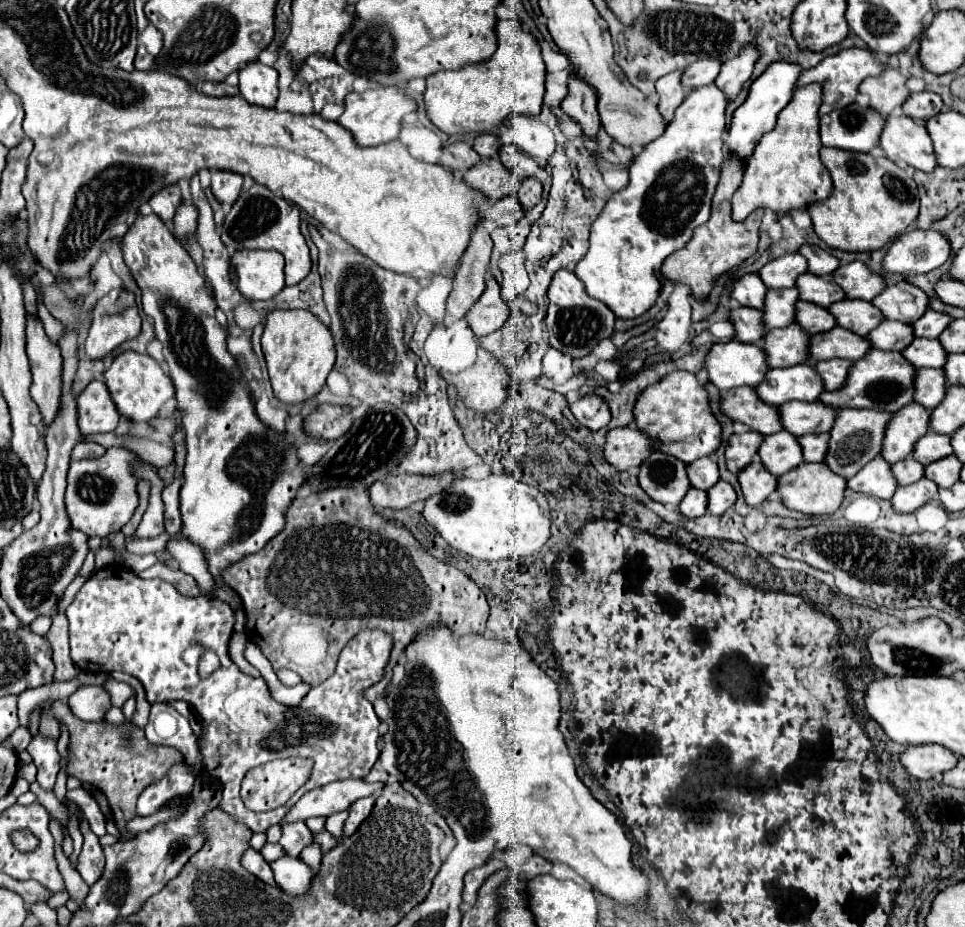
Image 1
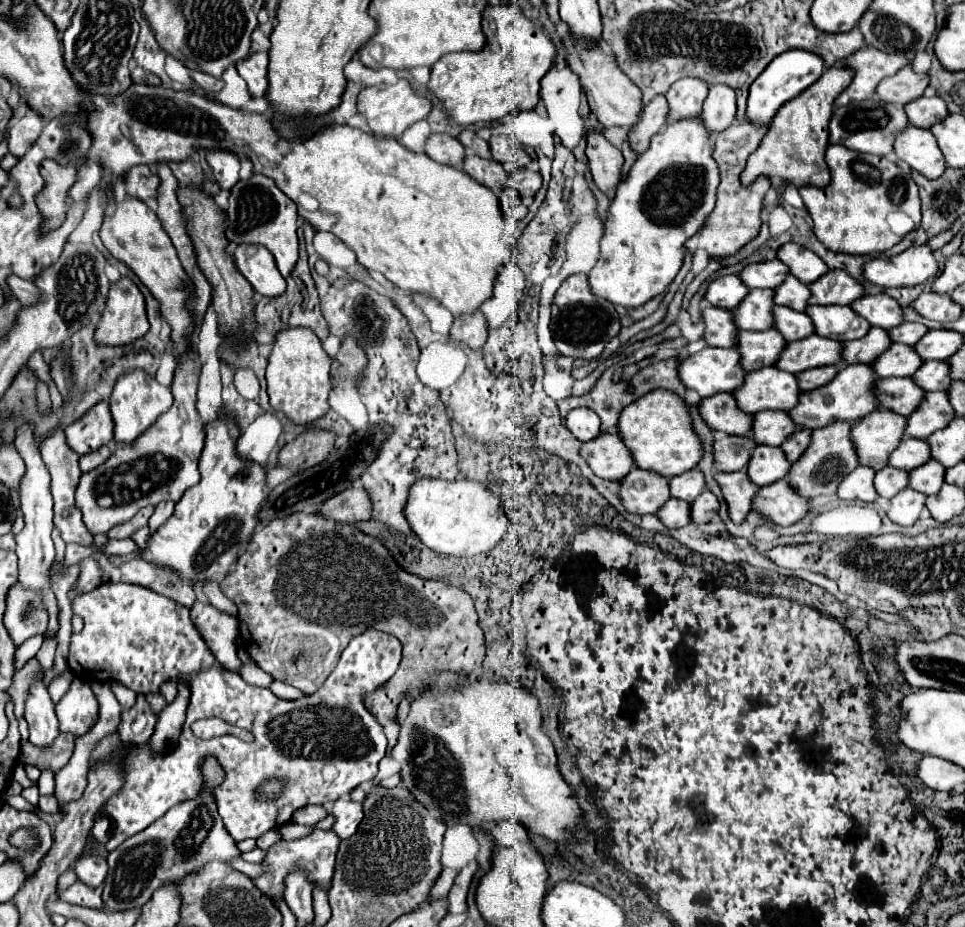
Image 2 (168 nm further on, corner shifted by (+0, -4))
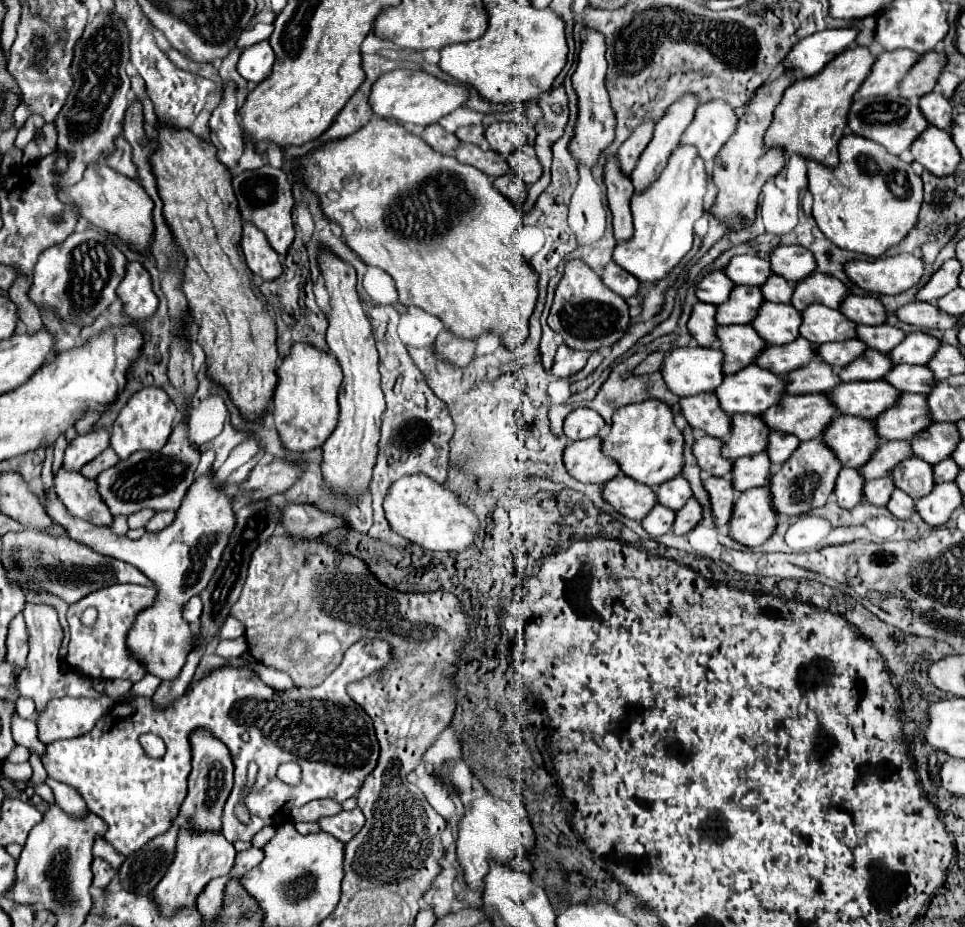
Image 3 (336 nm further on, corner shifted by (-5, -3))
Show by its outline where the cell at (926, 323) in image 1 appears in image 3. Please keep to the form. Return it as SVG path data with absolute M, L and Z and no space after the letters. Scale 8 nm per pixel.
M888 324L858 326L858 338L866 342L870 348L876 348L880 352L890 352L894 346L898 346L906 338L906 332Z

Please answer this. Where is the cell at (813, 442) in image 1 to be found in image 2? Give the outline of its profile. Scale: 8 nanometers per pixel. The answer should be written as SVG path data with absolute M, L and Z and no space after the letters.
M795 431L781 445L781 451L785 453L785 457L787 457L789 463L797 461L799 455L801 455L801 451L805 451L805 445L809 445L809 435L811 435L811 431Z

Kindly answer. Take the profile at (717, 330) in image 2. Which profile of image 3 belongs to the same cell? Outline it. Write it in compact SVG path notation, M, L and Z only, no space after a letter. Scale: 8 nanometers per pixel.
M696 302L692 310L692 318L688 322L690 334L696 338L700 346L716 346L718 336L716 336L716 306L706 304L706 302Z

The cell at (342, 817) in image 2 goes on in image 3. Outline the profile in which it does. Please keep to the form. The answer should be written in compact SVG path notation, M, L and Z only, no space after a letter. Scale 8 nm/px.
M354 808L354 810L342 810L336 816L330 818L320 818L318 820L320 828L332 836L336 836L340 842L348 842L350 838L354 838L360 828L364 826L364 814L362 810Z

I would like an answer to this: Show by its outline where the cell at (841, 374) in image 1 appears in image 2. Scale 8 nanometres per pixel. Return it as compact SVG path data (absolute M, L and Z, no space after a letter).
M825 365L825 367L815 367L815 369L795 373L799 391L813 391L817 387L823 387L837 375L837 371L839 371L839 365Z

